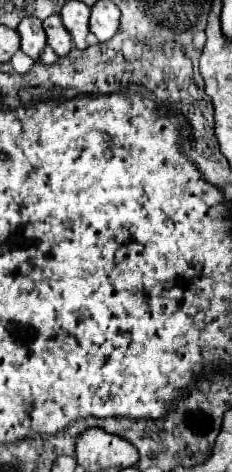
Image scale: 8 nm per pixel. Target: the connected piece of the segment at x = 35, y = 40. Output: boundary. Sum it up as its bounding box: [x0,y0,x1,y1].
[18,16,46,62]

